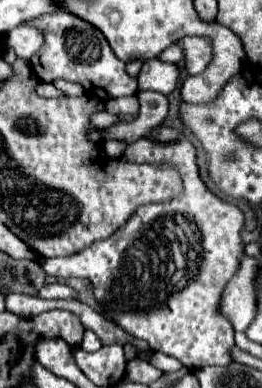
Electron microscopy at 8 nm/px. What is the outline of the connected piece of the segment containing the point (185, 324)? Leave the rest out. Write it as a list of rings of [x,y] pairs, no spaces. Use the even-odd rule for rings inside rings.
[[[148,135],[130,143],[120,161],[128,163],[176,163],[184,193],[170,203],[150,203],[140,207],[118,233],[104,243],[92,243],[80,255],[57,257],[41,260],[41,267],[46,274],[56,278],[84,277],[94,285],[96,303],[102,309],[102,315],[108,321],[114,321],[128,335],[136,339],[144,339],[152,351],[160,351],[170,357],[176,357],[190,371],[206,366],[226,366],[232,363],[234,349],[234,329],[230,322],[216,311],[216,303],[220,301],[220,293],[228,279],[234,275],[238,267],[238,259],[242,253],[240,229],[244,225],[244,215],[236,205],[224,203],[214,197],[202,179],[198,177],[196,167],[196,149],[188,139],[178,139],[176,143],[154,143]]]

